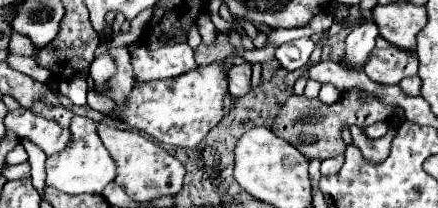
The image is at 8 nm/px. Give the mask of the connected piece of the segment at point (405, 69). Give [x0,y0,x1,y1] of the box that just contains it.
[363,35,417,85]

